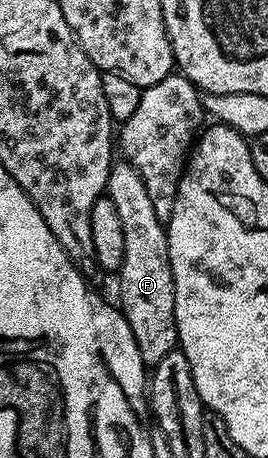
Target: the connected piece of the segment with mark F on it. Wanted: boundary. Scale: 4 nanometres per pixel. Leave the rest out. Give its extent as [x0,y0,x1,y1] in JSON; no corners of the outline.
[106,160,178,364]

